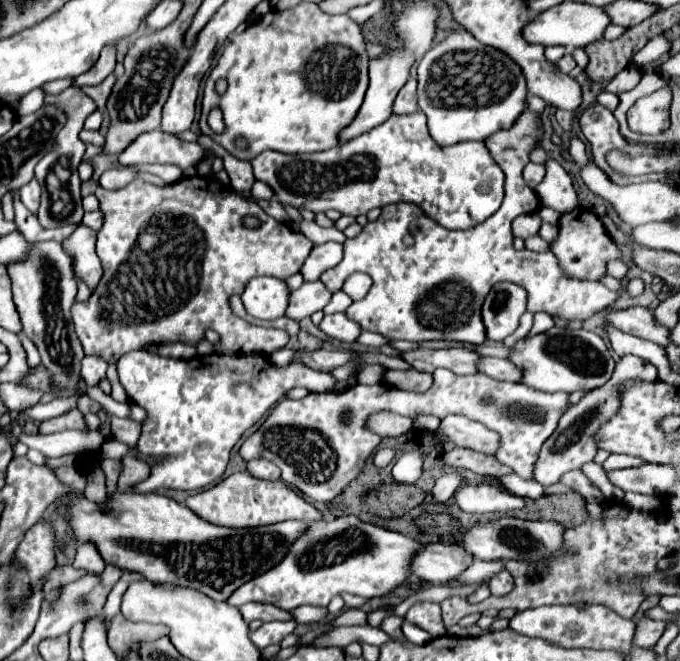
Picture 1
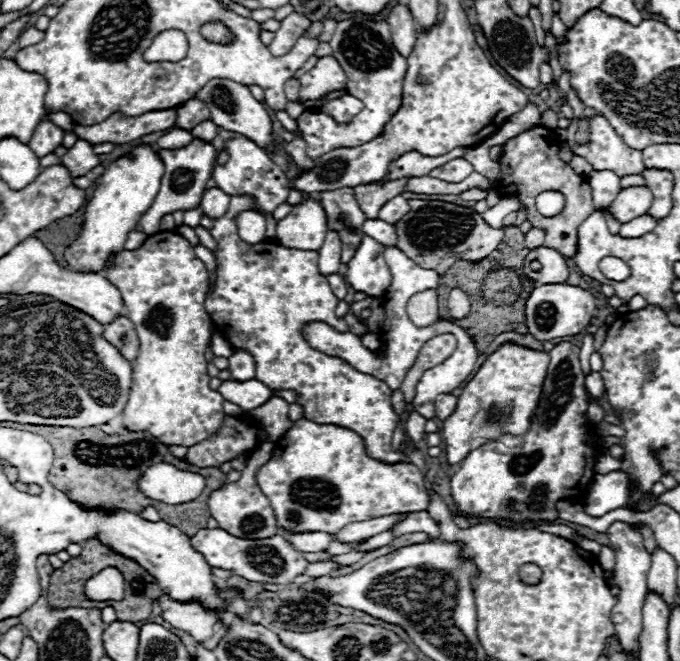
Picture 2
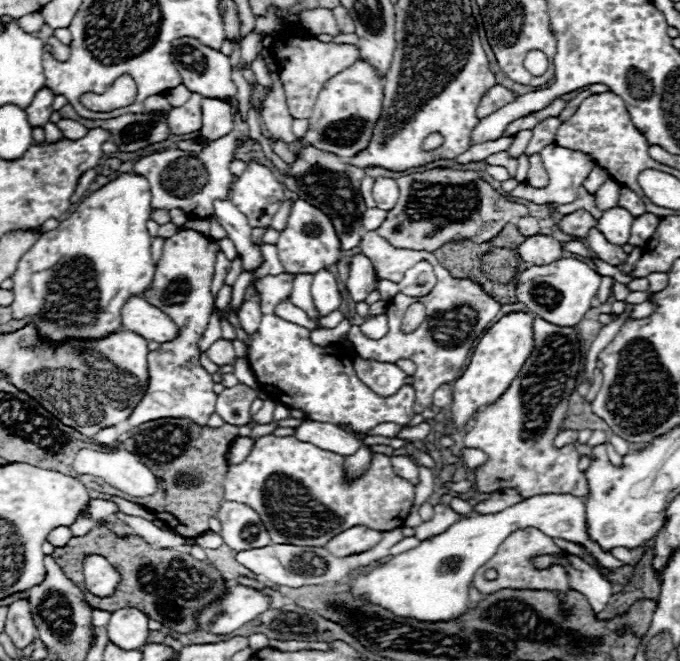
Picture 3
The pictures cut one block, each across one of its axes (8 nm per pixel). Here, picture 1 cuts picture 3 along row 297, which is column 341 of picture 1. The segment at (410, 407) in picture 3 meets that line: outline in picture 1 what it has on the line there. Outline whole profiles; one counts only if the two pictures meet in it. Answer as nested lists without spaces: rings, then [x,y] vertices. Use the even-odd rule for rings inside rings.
[[[528,106],[520,116],[520,120],[508,128],[500,130],[492,136],[488,136],[486,144],[496,160],[496,164],[502,168],[506,174],[506,184],[504,184],[504,202],[496,214],[492,214],[488,220],[482,224],[470,228],[470,230],[446,230],[440,224],[432,222],[430,218],[424,216],[416,204],[408,202],[398,202],[382,208],[382,214],[378,220],[368,222],[364,230],[353,239],[344,242],[343,259],[334,268],[328,269],[320,276],[320,280],[330,290],[331,293],[339,291],[350,274],[354,272],[366,272],[374,284],[370,292],[360,301],[353,302],[346,310],[346,315],[351,320],[356,320],[364,330],[368,332],[378,332],[382,336],[388,336],[390,340],[412,340],[412,342],[424,342],[424,340],[456,340],[456,342],[466,342],[466,344],[476,344],[484,342],[484,326],[480,324],[480,308],[482,302],[488,294],[488,290],[502,280],[514,282],[522,286],[528,292],[528,310],[530,312],[548,312],[548,314],[560,314],[566,320],[578,318],[584,320],[592,316],[598,310],[608,308],[618,294],[602,286],[600,282],[592,280],[578,280],[566,276],[564,268],[558,264],[556,256],[552,252],[518,252],[512,246],[512,220],[520,214],[528,214],[540,208],[540,200],[534,190],[530,190],[524,180],[522,180],[522,170],[530,162],[528,154],[530,150],[539,145],[544,132],[541,116],[530,112]]]

